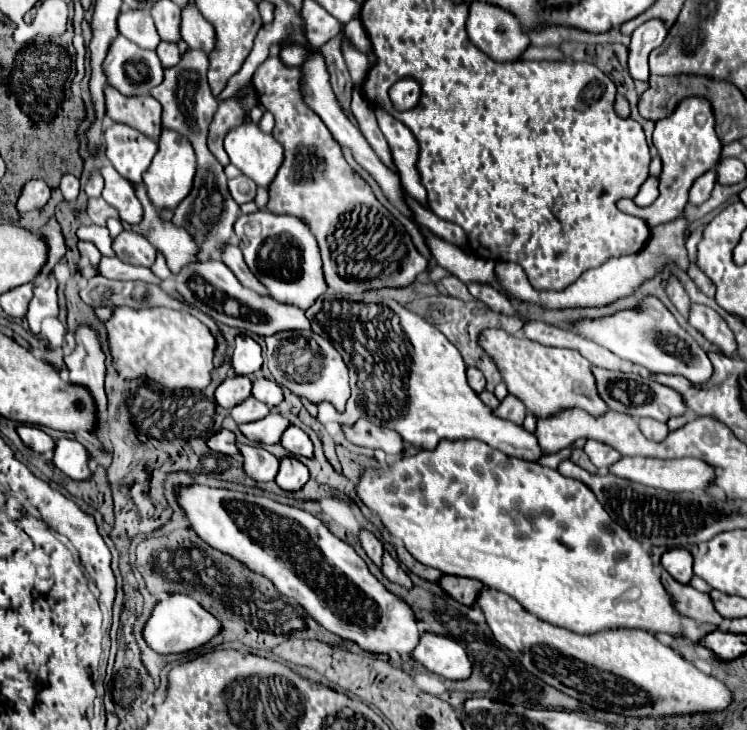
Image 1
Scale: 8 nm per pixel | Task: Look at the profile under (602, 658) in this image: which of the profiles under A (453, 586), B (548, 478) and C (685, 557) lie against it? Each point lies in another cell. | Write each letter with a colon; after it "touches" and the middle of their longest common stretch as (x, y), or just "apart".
A: touches (478, 595)
B: touches (565, 627)
C: apart

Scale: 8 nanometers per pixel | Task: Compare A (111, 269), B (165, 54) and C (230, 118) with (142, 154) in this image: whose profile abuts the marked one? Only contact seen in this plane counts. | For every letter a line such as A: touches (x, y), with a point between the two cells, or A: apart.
A: apart
B: apart
C: apart

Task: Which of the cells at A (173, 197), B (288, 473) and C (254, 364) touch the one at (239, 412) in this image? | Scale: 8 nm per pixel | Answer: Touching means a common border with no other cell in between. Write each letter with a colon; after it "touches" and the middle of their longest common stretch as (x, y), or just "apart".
A: apart
B: apart
C: apart

